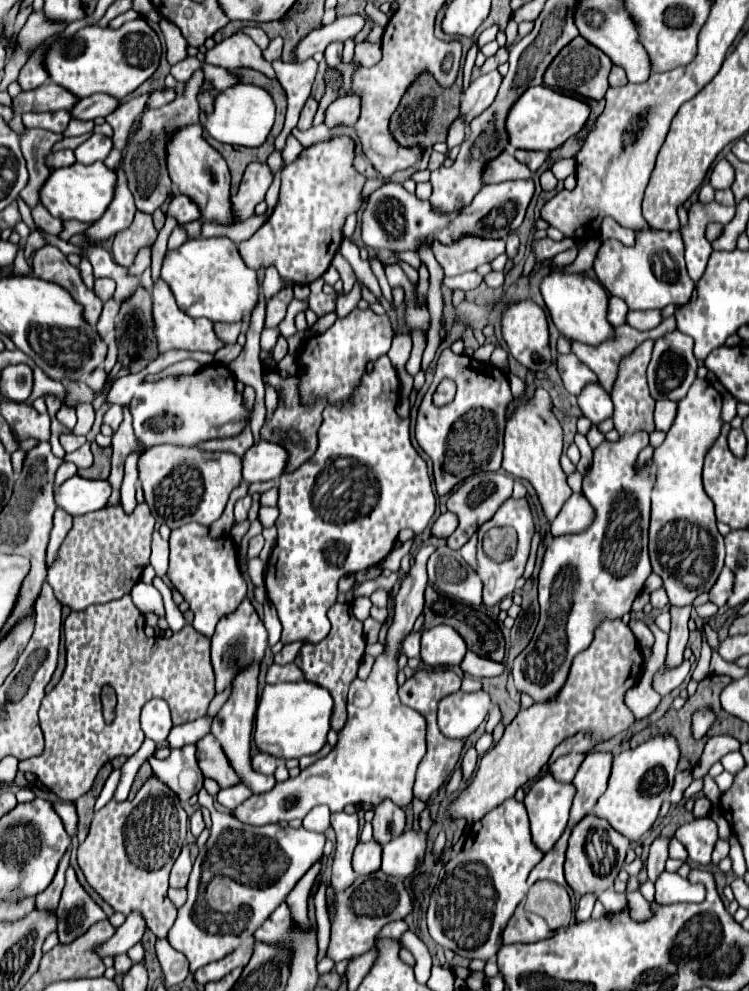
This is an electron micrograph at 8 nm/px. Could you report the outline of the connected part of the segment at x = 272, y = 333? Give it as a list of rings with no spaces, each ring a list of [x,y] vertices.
[[[274,328],[274,330],[264,330],[262,332],[262,350],[266,350],[266,352],[272,352],[272,348],[274,348],[274,344],[276,344],[276,338],[278,338],[278,328]]]

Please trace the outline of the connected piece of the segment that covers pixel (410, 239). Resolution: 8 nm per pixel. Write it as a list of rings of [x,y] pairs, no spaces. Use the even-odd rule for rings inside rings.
[[[534,176],[530,180],[512,180],[502,184],[488,184],[484,186],[470,206],[454,214],[438,214],[430,208],[430,202],[418,200],[414,194],[406,192],[400,184],[384,184],[376,192],[370,194],[362,210],[362,240],[368,248],[374,250],[390,250],[390,252],[404,252],[404,250],[418,250],[422,242],[432,242],[438,238],[440,242],[448,244],[450,240],[462,234],[478,234],[486,238],[506,238],[512,234],[524,220],[526,208],[534,196]]]

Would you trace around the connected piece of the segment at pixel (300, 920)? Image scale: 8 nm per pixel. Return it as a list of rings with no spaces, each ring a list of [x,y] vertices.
[[[322,860],[314,862],[312,868],[298,880],[298,884],[290,890],[290,894],[286,896],[286,904],[290,908],[290,916],[294,920],[294,924],[298,928],[302,928],[304,932],[310,930],[310,920],[308,920],[308,898],[312,894],[312,888],[316,884],[316,878],[320,874],[322,868]]]

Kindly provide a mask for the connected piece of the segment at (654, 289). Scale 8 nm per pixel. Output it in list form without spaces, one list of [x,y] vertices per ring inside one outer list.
[[[640,230],[636,232],[636,246],[628,248],[618,240],[604,240],[594,272],[600,284],[612,294],[622,298],[630,310],[652,310],[668,304],[686,304],[694,290],[694,282],[686,272],[684,242],[680,232]]]

